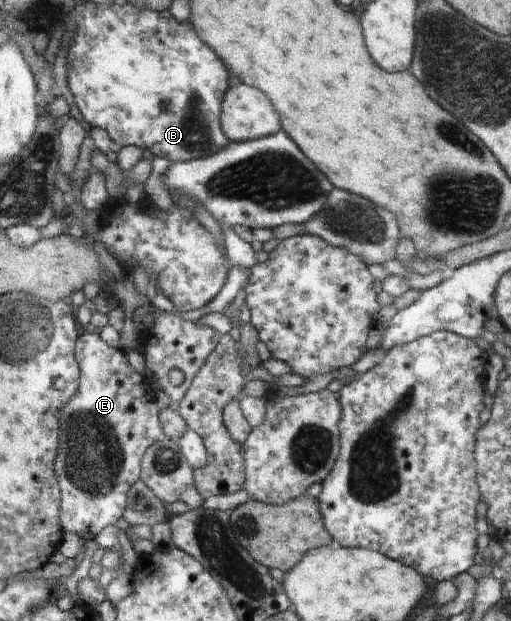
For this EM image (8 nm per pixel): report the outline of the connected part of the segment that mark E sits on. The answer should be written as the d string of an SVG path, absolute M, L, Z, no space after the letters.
M85 333L78 336L75 348L74 359L79 367L79 376L77 379L77 388L74 395L66 401L64 407L61 409L59 415L59 451L55 457L55 473L57 475L58 485L61 491L61 502L59 505L59 520L63 527L64 533L76 533L84 541L95 539L96 535L108 527L108 525L120 526L123 525L122 517L126 504L129 498L130 488L141 479L141 461L145 451L150 447L151 443L156 443L165 437L162 424L159 420L161 410L156 406L155 398L152 398L152 389L146 389L144 387L144 380L142 374L139 374L130 364L126 358L126 354L122 349L112 347L109 343L106 343L96 333Z

